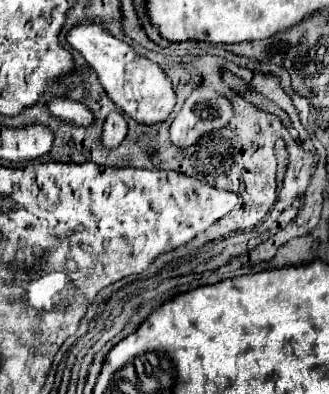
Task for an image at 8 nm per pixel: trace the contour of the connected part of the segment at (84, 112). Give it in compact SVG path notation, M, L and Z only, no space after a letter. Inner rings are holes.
M66 96L52 98L46 104L46 110L50 112L50 116L54 116L60 122L68 122L68 124L76 124L76 126L94 124L94 112L82 100L74 100L74 98L66 98Z

